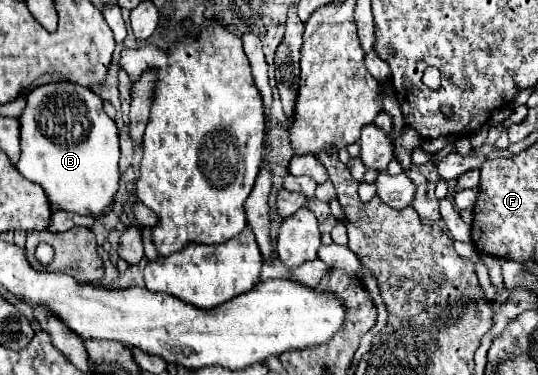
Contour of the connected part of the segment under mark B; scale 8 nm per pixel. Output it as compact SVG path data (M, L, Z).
M70 81L40 85L26 95L26 107L18 117L18 121L20 121L22 155L16 167L26 179L38 183L46 191L46 197L52 205L58 205L64 211L72 211L78 215L96 217L114 201L120 181L118 129L116 123L104 113L102 99L92 89Z

